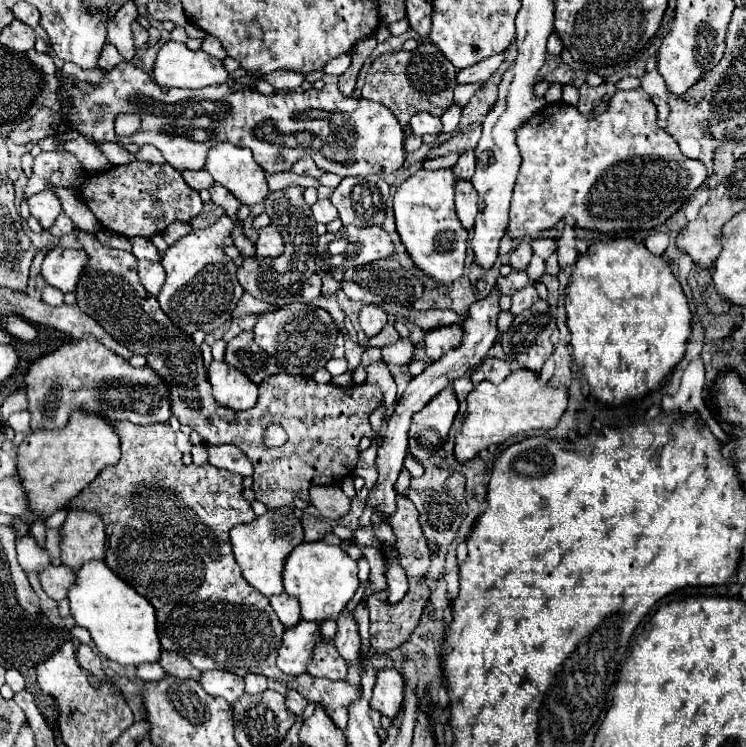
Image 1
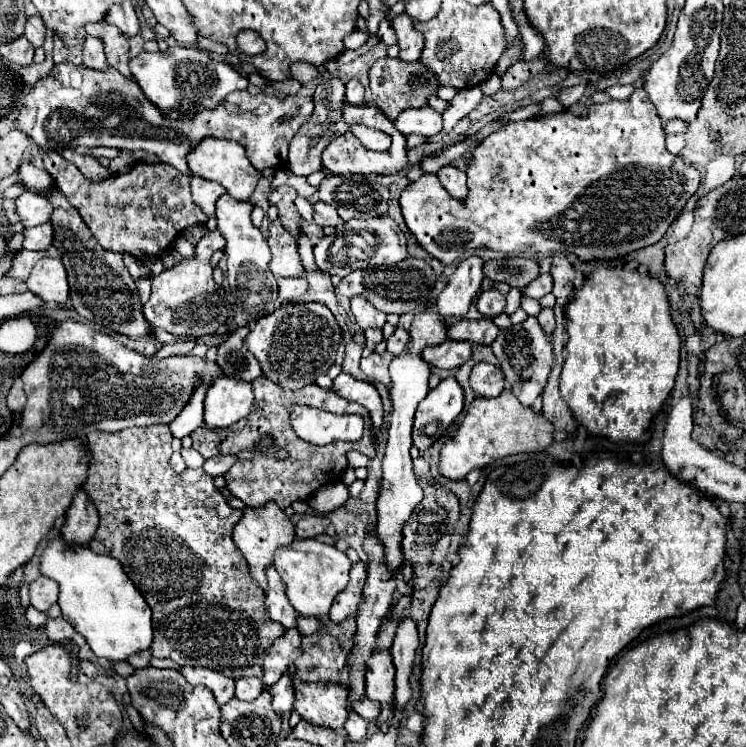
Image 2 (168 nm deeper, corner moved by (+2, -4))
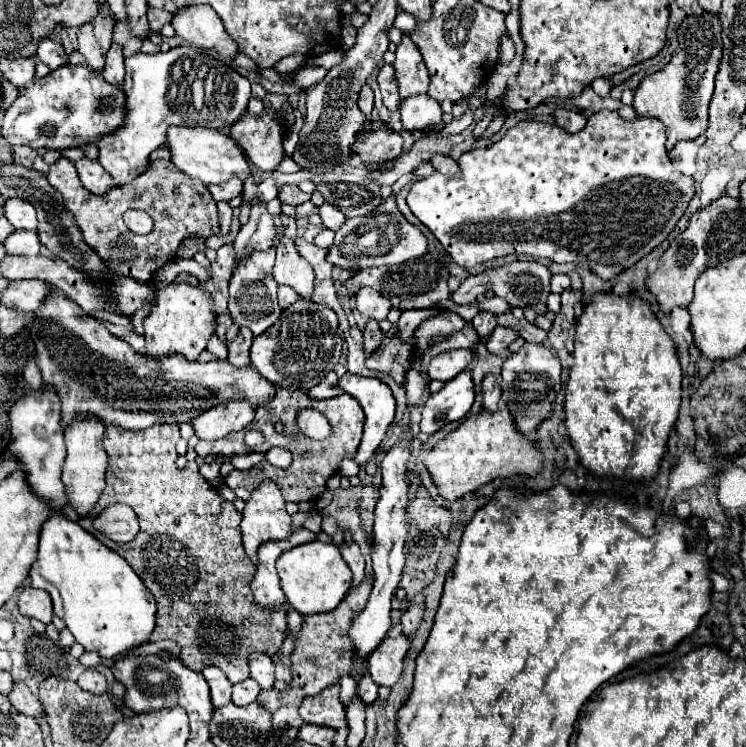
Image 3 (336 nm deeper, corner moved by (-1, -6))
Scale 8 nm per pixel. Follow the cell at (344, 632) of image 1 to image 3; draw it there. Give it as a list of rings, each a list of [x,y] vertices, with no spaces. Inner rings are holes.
[[[350,543],[348,547],[340,547],[340,551],[342,551],[344,561],[348,563],[348,567],[354,573],[354,579],[352,579],[352,589],[354,589],[364,581],[364,557],[362,557],[358,545],[354,545],[354,543]]]

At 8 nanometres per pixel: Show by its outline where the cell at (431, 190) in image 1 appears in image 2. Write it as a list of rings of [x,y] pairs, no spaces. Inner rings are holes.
[[[641,87],[627,101],[593,103],[583,117],[565,111],[509,123],[479,143],[471,155],[467,197],[451,197],[435,173],[421,175],[401,193],[407,227],[429,255],[447,265],[477,247],[503,253],[575,253],[583,263],[615,261],[657,243],[701,181],[695,167],[665,149],[661,119]]]

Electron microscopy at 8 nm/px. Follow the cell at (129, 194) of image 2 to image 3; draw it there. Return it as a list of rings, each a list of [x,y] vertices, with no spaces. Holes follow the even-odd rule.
[[[60,157],[50,167],[48,181],[56,191],[62,193],[64,205],[74,213],[84,241],[98,251],[112,273],[122,277],[150,281],[154,273],[176,255],[182,239],[192,235],[212,237],[218,233],[216,201],[210,197],[206,185],[186,177],[186,173],[182,173],[172,161],[150,161],[148,169],[140,177],[128,185],[112,187],[106,197],[94,197],[94,193],[82,187],[74,163],[66,157]],[[164,201],[170,203],[164,205]],[[126,209],[146,211],[154,219],[152,233],[134,235],[122,221],[122,213]]]

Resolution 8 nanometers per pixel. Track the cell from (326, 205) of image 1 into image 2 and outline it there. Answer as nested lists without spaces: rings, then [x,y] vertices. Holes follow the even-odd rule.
[[[319,201],[313,205],[313,219],[319,227],[325,227],[325,225],[331,225],[331,227],[337,227],[341,223],[335,207],[329,207],[327,203]]]

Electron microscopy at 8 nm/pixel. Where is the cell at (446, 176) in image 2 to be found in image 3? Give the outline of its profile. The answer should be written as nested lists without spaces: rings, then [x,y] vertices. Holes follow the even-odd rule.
[[[434,155],[434,157],[430,159],[430,163],[432,163],[432,167],[434,167],[438,173],[442,173],[442,175],[446,175],[446,177],[454,177],[454,175],[458,175],[458,171],[460,171],[458,163],[456,163],[452,157],[448,157],[448,155]]]

